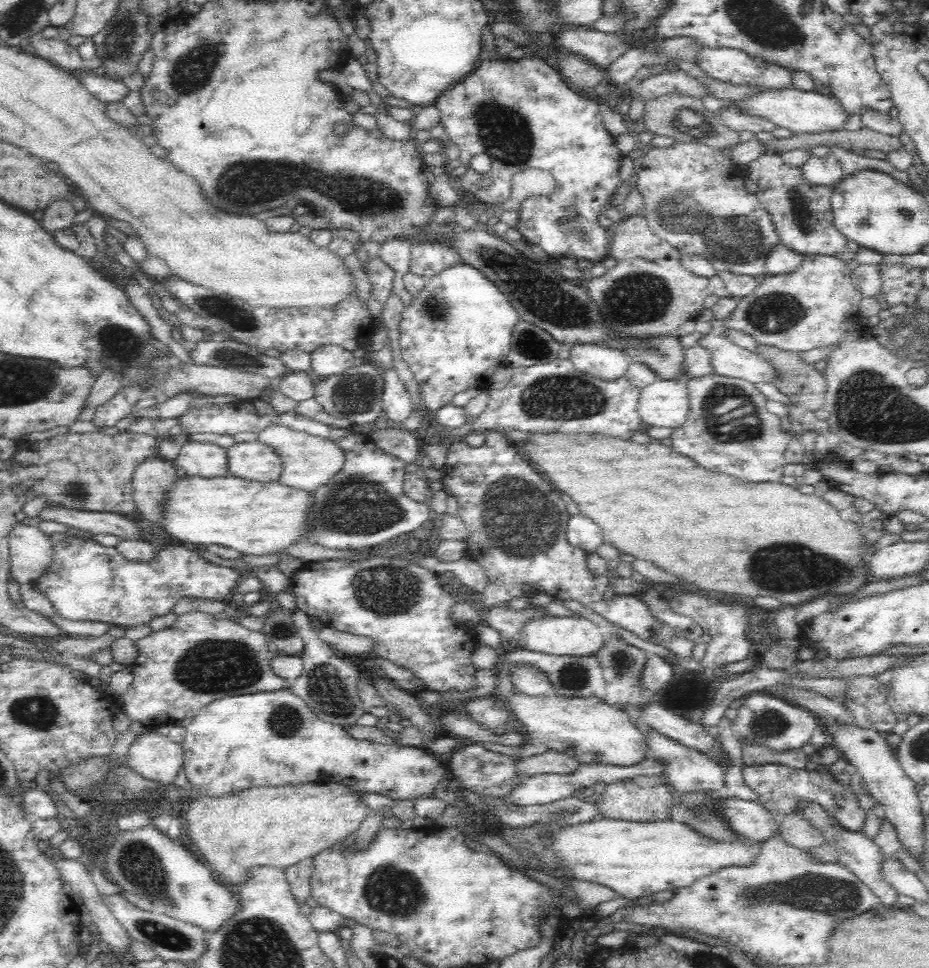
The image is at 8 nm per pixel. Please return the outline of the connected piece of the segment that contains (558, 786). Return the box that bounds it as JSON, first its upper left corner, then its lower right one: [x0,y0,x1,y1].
[507,760,662,806]

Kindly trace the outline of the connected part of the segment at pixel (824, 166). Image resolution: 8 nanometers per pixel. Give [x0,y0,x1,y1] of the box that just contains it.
[801,153,844,188]

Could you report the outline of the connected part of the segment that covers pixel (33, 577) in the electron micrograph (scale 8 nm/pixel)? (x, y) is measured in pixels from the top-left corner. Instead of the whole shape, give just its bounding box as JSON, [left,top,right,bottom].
[8,522,53,585]

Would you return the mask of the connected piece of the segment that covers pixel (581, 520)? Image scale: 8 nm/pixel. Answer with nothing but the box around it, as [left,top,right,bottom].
[567,513,604,554]

